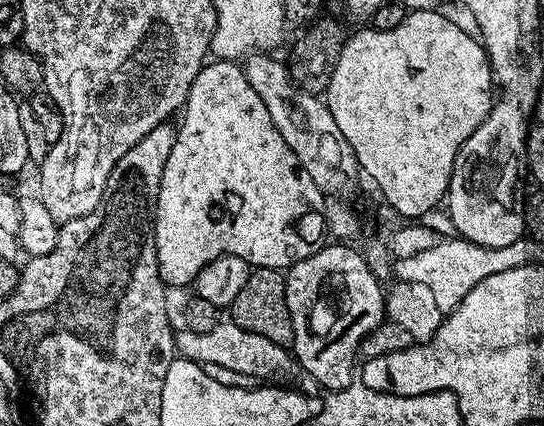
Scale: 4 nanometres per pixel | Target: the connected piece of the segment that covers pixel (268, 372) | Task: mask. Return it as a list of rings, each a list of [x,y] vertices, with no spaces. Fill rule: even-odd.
[[[223,320],[218,326],[211,328],[211,332],[178,329],[175,334],[175,350],[180,357],[190,358],[191,361],[199,362],[202,366],[219,364],[253,380],[277,380],[280,374],[287,373],[295,366],[294,359],[286,347],[271,344],[271,340],[239,328],[232,320]]]

